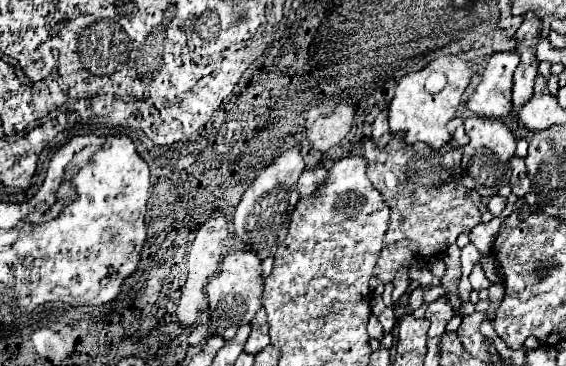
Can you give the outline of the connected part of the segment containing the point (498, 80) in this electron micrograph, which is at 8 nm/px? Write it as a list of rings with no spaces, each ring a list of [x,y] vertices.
[[[515,51],[491,55],[481,75],[481,83],[465,101],[465,107],[487,119],[505,117],[511,111],[513,71],[517,69],[517,65],[519,55]]]

